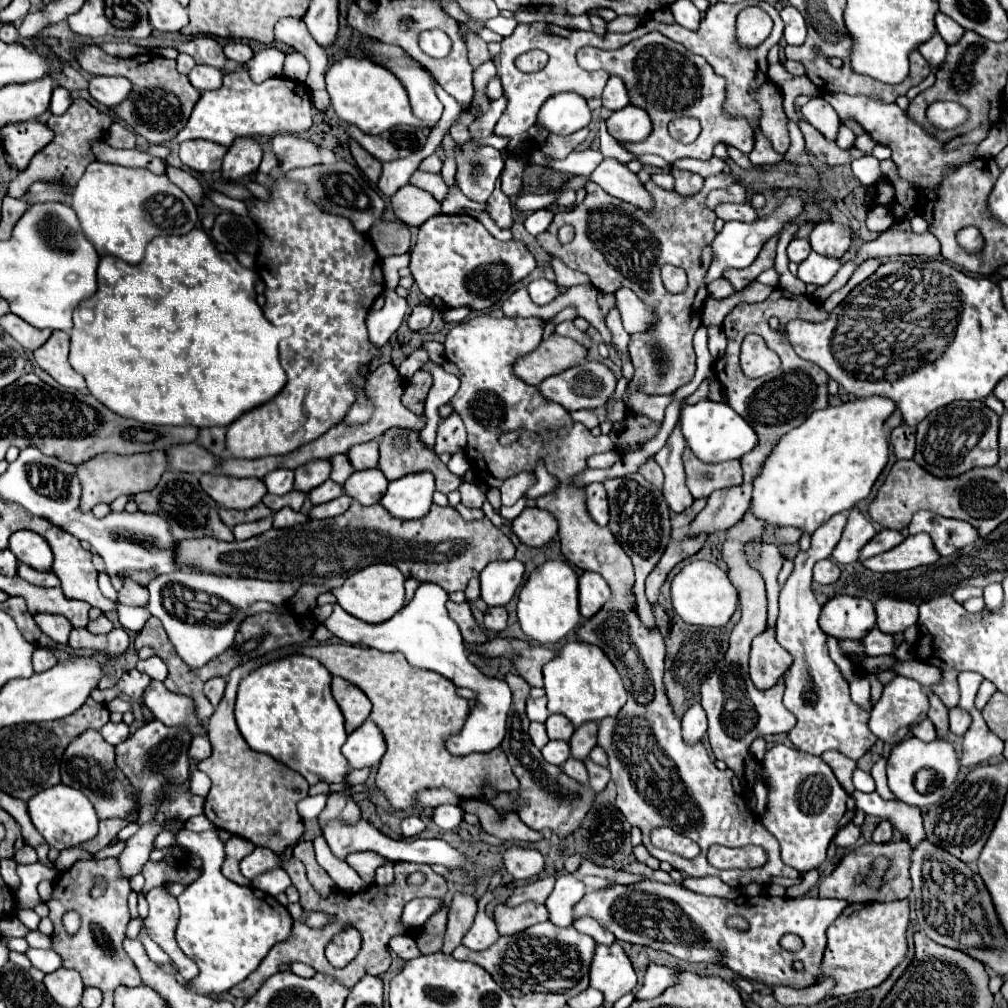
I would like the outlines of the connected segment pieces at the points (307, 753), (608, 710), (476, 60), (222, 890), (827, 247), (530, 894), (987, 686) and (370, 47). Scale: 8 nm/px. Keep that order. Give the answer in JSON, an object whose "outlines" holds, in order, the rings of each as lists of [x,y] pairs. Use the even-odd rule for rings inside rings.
{"outlines":[[[[287,655],[251,671],[239,683],[235,719],[253,751],[267,753],[299,771],[307,783],[343,783],[349,763],[341,753],[347,739],[343,713],[331,695],[331,673],[313,657]]],[[[567,641],[557,653],[557,657],[545,665],[543,677],[549,713],[565,715],[575,727],[587,721],[601,721],[605,717],[613,717],[627,701],[627,691],[613,663],[605,657],[601,649],[583,641]]],[[[473,31],[469,33],[461,33],[465,45],[467,45],[467,53],[469,53],[469,63],[475,67],[483,65],[485,61],[493,61],[493,57],[489,55],[489,49],[487,49],[487,43]]],[[[181,829],[177,833],[177,843],[203,861],[203,875],[187,885],[177,897],[181,909],[177,943],[201,969],[189,987],[201,995],[221,995],[233,985],[245,981],[267,957],[273,945],[291,937],[293,917],[275,897],[269,897],[255,887],[241,887],[223,877],[221,863],[225,861],[225,843],[219,839],[217,829],[203,833]]],[[[821,221],[809,235],[811,249],[825,257],[843,257],[851,245],[851,229],[843,223]]],[[[555,873],[545,875],[543,879],[537,879],[535,883],[529,883],[525,887],[515,887],[513,897],[509,897],[509,901],[505,905],[515,907],[521,905],[525,901],[535,901],[535,903],[545,903],[545,899],[549,897],[549,893],[553,891],[553,881],[557,879]]],[[[983,681],[981,683],[981,687],[979,687],[979,691],[977,691],[977,699],[975,699],[975,707],[981,711],[985,705],[987,705],[987,701],[991,699],[991,695],[995,693],[997,689],[989,683],[989,681]]],[[[363,41],[363,51],[375,57],[377,63],[393,71],[405,85],[411,101],[413,115],[421,121],[439,121],[443,113],[443,103],[433,91],[433,79],[427,71],[417,67],[417,61],[397,45],[387,45],[379,41]]]]}

